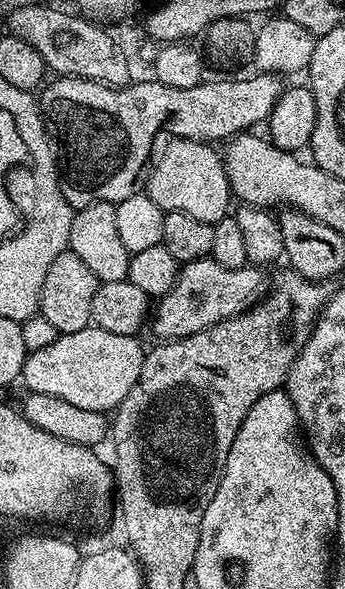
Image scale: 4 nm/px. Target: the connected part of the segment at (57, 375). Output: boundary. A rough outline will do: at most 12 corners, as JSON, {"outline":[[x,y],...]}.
{"outline":[[93,326],[27,355],[26,392],[113,413],[146,357]]}

